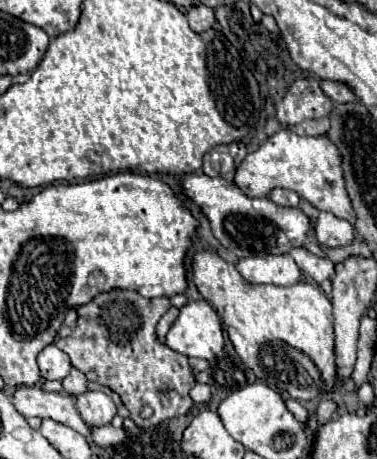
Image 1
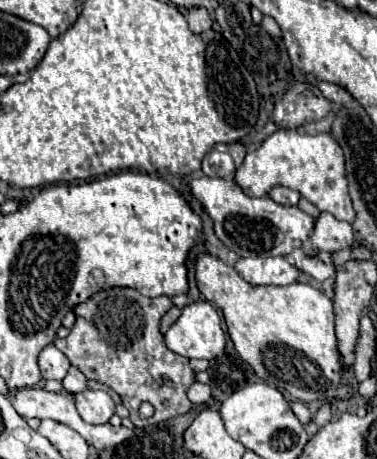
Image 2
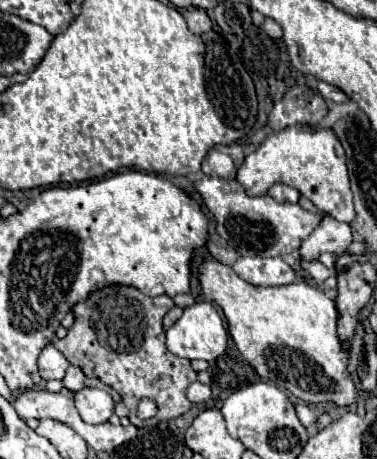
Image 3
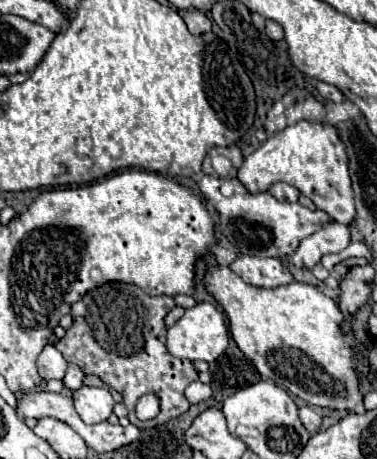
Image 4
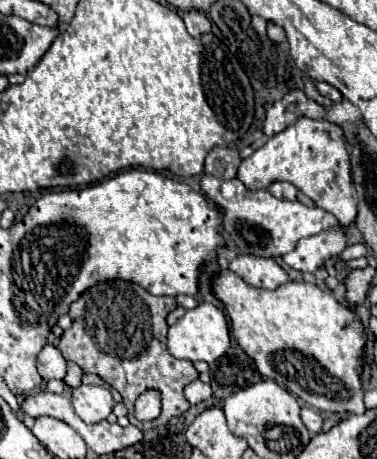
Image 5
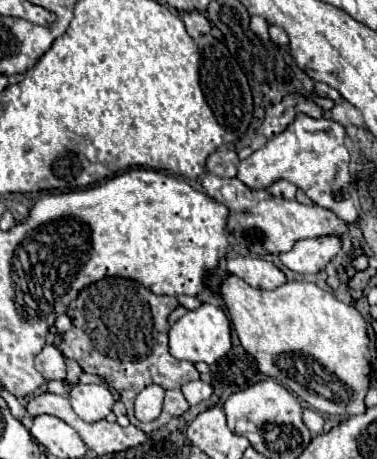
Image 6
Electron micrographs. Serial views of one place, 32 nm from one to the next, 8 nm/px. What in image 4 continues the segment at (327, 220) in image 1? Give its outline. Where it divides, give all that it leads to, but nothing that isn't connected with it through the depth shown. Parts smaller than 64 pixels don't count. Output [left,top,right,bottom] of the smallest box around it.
[290,222,350,268]

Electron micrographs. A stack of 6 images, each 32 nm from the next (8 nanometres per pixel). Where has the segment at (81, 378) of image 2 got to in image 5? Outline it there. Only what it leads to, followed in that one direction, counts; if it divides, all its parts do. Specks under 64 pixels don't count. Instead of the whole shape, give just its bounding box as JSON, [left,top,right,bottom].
[64,362,84,388]

